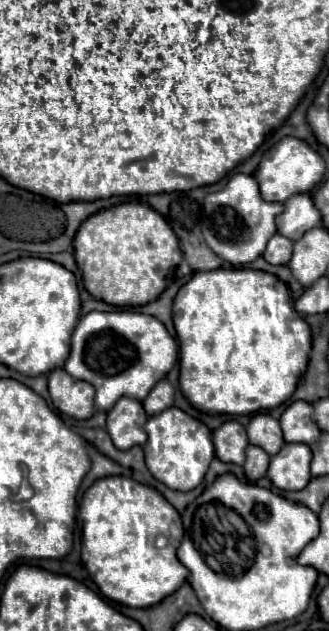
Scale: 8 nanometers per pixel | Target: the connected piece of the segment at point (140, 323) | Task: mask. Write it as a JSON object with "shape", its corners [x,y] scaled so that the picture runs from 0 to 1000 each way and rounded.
{"shape":[[[277,493],[252,499],[216,534],[216,559],[198,572],[198,588],[222,601],[264,604],[289,613],[289,645],[331,651],[362,629],[404,629],[435,635],[465,610],[520,588],[538,572],[538,544],[502,515],[465,502],[416,493]]]}

